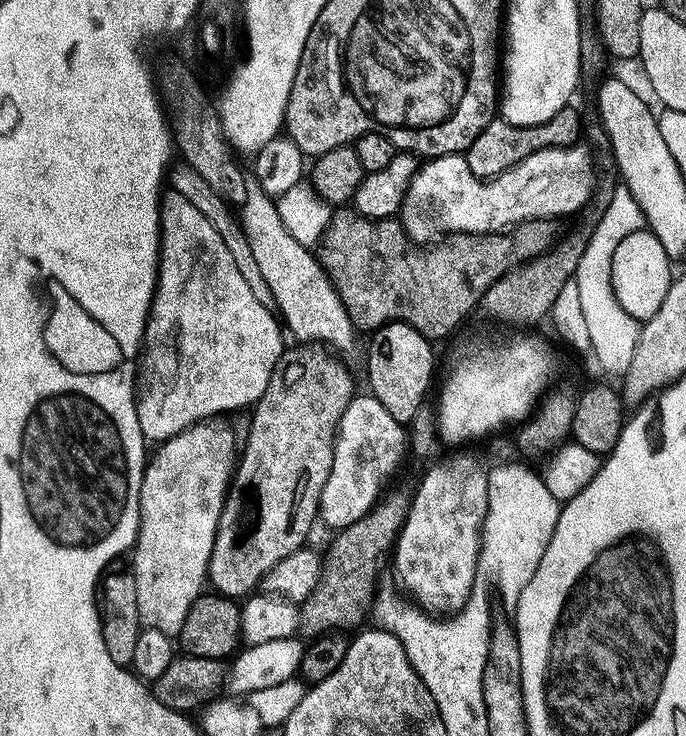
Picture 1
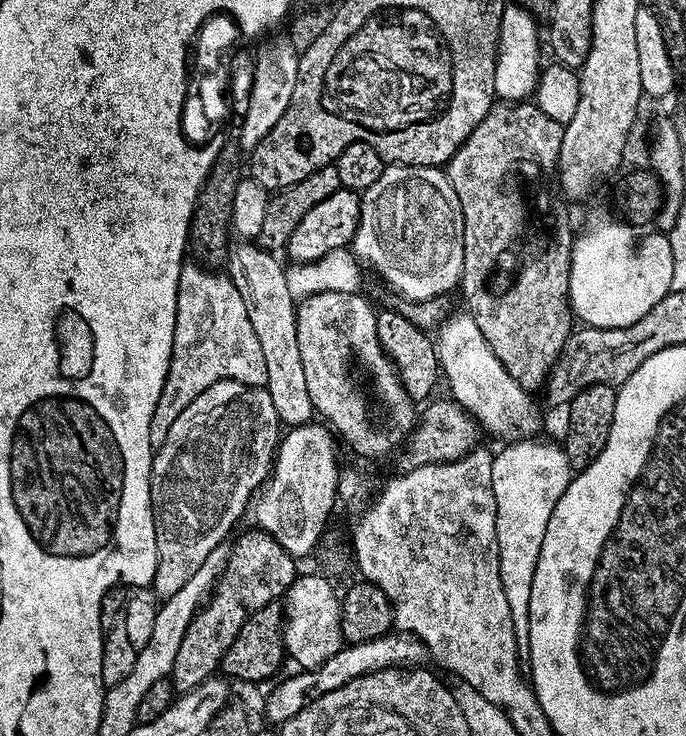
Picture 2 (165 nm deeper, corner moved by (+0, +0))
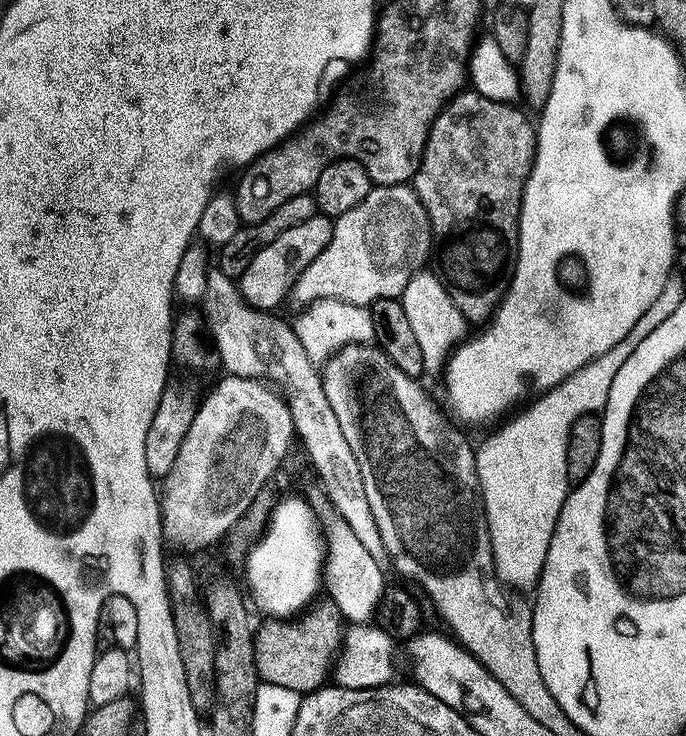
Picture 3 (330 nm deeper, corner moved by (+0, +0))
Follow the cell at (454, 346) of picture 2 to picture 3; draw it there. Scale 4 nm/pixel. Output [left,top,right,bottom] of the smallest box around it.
[402,270,466,373]

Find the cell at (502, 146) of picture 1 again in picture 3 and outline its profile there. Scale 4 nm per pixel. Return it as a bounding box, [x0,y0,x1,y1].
[414,90,535,318]

